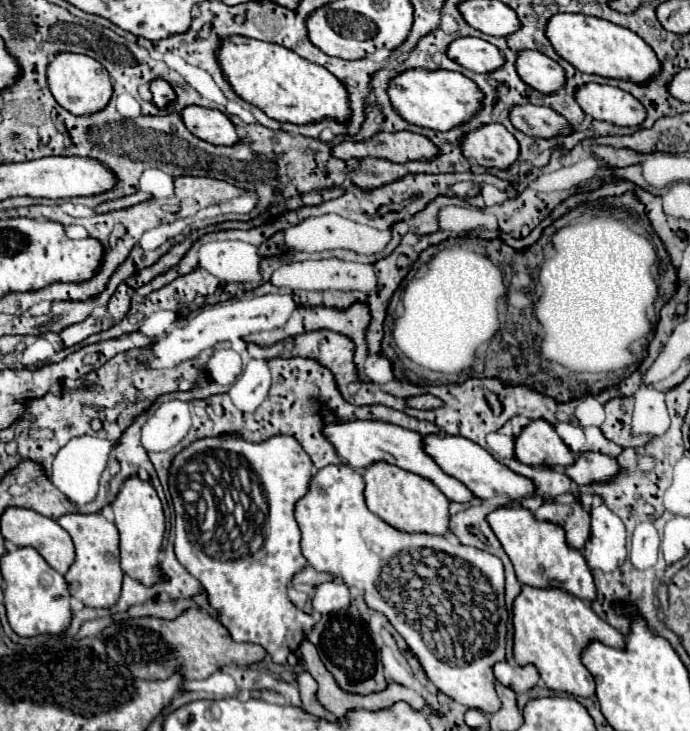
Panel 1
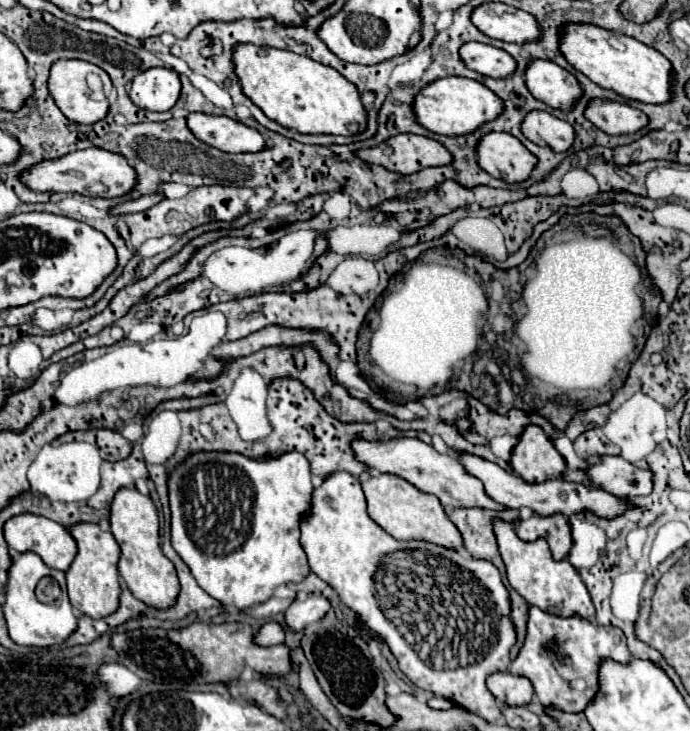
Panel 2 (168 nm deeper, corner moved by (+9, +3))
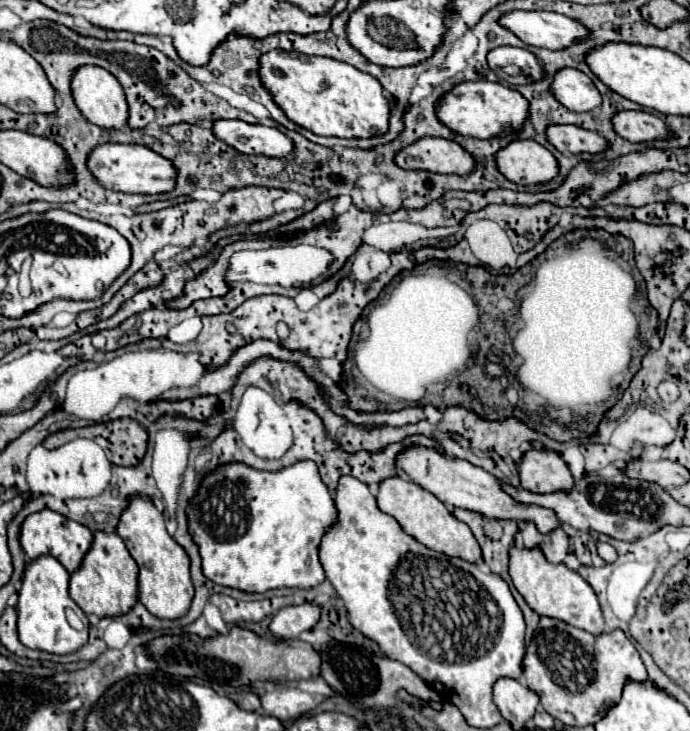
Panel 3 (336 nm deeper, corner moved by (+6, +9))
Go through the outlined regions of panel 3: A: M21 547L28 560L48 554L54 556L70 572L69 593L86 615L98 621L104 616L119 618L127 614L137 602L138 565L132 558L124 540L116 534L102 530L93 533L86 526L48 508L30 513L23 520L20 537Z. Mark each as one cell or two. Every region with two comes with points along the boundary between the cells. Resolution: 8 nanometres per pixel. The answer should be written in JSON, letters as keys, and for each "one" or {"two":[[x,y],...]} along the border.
{"A":{"two":[[93,533],[91,543],[79,566],[70,573]]}}

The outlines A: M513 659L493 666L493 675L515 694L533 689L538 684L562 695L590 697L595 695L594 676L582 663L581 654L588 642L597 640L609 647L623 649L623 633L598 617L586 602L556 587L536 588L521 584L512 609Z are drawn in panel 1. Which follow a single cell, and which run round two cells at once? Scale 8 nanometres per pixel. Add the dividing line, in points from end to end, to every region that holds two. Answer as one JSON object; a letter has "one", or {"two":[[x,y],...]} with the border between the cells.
{"A":{"two":[[511,661],[523,665],[531,663],[537,671],[540,682]]}}

